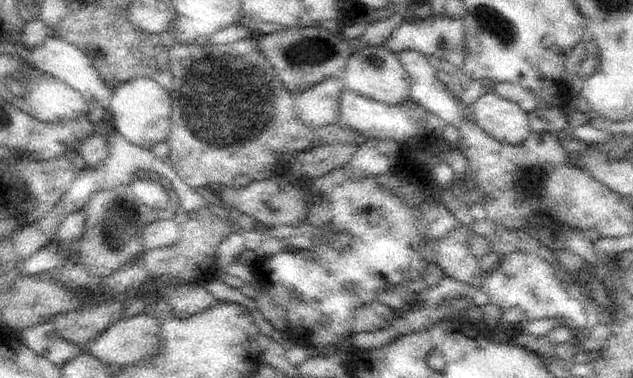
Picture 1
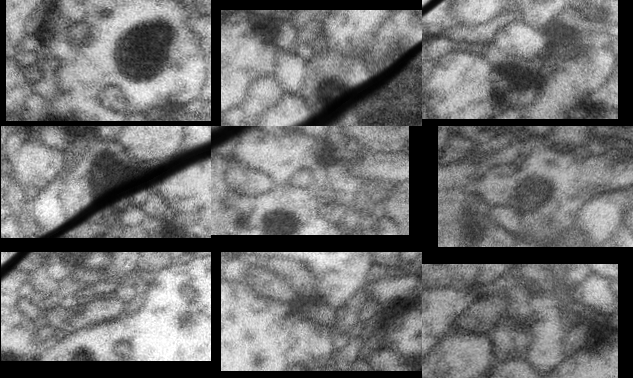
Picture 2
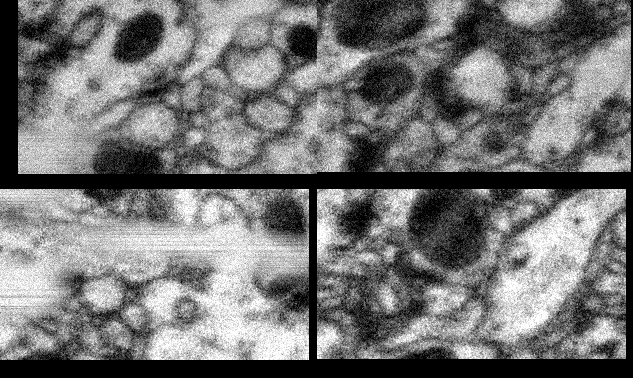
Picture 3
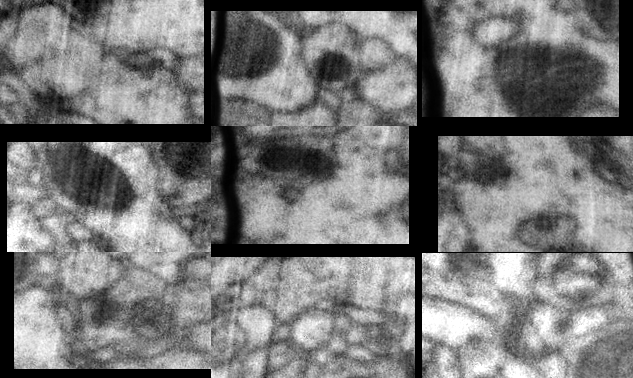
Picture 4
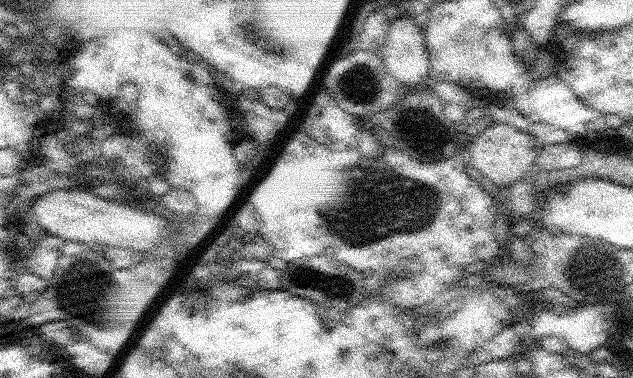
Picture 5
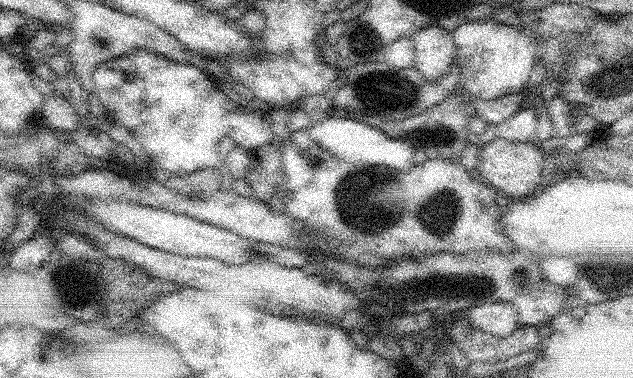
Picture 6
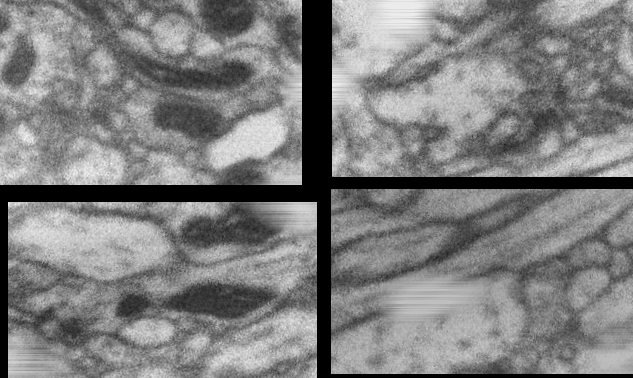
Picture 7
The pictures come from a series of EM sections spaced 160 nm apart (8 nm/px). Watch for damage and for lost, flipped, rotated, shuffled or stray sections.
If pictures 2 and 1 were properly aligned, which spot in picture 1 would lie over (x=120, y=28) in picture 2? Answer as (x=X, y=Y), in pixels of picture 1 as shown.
(x=524, y=21)

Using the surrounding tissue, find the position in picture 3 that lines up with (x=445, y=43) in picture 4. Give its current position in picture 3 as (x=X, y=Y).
(x=358, y=160)

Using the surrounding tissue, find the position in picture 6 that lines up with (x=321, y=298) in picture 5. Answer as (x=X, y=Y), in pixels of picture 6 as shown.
(x=341, y=308)

